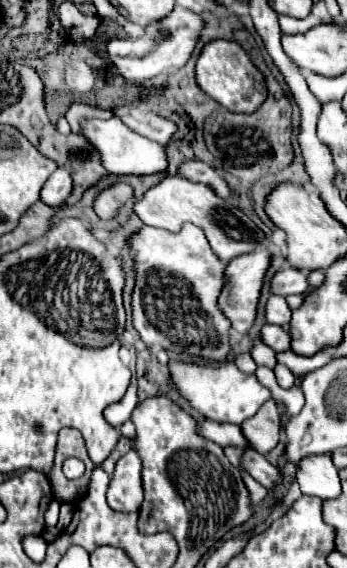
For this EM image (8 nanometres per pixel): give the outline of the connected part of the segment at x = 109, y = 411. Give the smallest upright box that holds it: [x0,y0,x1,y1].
[105,385,137,427]

